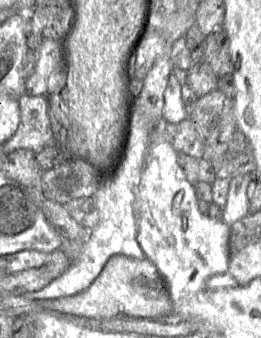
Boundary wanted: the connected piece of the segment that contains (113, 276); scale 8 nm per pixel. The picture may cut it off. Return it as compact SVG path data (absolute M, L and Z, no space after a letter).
M112 256L99 276L81 293L53 300L35 300L44 311L55 311L90 319L132 317L157 319L173 312L173 303L166 283L157 267L146 257Z

